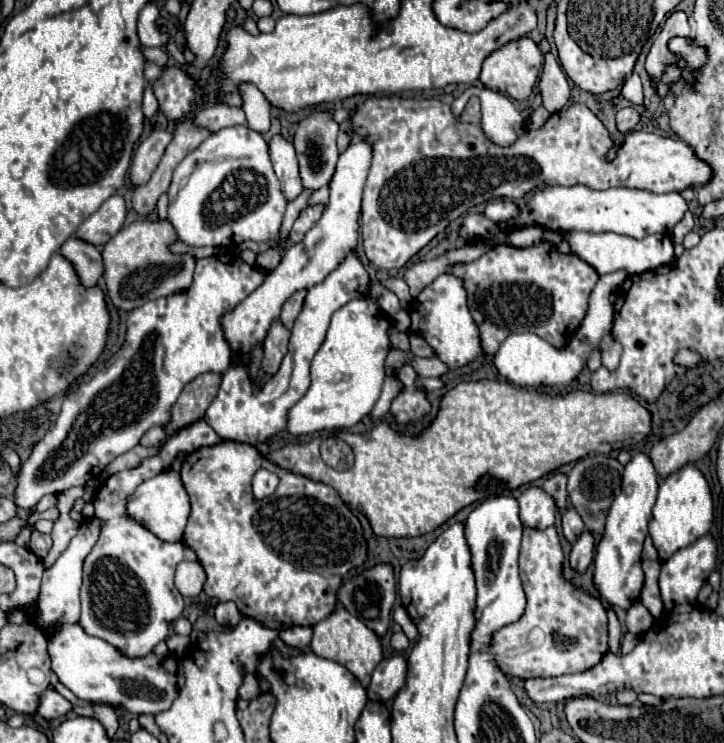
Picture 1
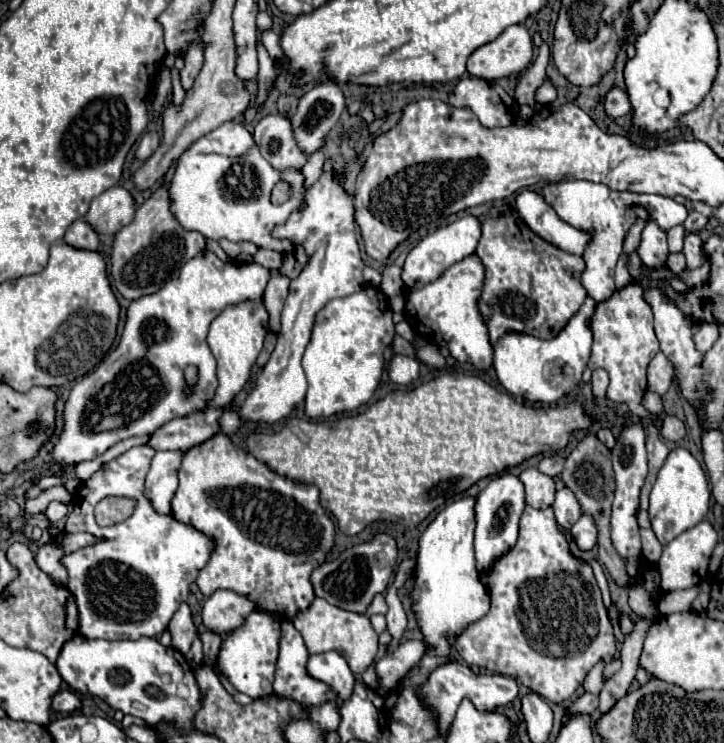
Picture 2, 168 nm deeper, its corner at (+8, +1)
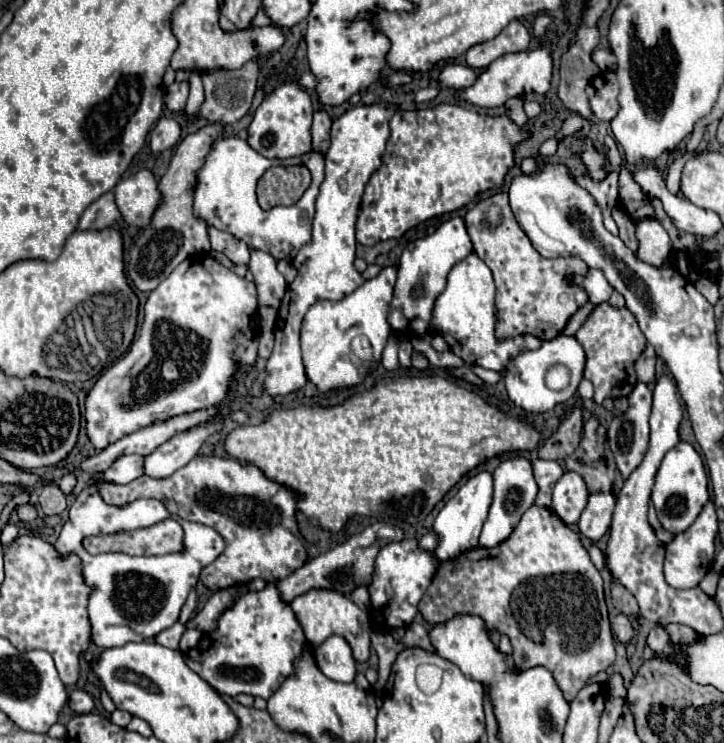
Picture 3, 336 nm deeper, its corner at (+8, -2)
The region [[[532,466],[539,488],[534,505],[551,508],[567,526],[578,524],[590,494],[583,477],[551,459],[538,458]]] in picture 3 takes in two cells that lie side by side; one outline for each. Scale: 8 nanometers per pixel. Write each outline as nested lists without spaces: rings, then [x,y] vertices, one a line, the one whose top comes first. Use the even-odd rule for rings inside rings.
[[[536,459],[532,463],[533,475],[537,482],[539,491],[534,505],[538,507],[550,508],[552,502],[553,488],[556,482],[565,473],[563,463],[551,459]]]
[[[566,470],[553,488],[550,508],[567,526],[578,524],[589,494],[583,477],[575,471]]]

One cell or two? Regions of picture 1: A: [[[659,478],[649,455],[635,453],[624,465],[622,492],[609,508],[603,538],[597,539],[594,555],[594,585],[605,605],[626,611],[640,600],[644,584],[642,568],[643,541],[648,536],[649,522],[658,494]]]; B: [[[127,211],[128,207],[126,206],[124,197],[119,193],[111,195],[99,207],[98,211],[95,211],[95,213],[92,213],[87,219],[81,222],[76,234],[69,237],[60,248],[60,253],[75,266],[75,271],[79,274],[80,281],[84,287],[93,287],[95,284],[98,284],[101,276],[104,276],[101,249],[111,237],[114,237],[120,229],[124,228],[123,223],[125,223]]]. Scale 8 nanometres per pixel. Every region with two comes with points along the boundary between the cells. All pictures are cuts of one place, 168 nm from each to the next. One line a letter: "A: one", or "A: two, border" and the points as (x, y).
A: one
B: two, border (75, 236), (91, 242), (100, 249)

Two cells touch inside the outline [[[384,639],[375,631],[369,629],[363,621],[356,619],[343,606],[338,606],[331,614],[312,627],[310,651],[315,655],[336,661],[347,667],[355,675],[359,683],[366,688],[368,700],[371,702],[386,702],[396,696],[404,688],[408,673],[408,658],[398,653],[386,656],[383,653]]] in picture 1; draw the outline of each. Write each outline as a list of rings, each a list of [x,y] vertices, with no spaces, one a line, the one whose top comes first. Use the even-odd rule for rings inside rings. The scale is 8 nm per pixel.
[[[338,606],[328,617],[312,627],[310,651],[324,659],[341,663],[355,675],[364,688],[367,688],[377,664],[386,657],[386,653],[383,653],[383,645],[381,645],[383,642],[384,639],[369,629],[363,621],[356,619],[343,606]]]
[[[398,653],[387,655],[373,671],[372,679],[366,688],[368,700],[386,702],[404,688],[408,673],[408,658]]]

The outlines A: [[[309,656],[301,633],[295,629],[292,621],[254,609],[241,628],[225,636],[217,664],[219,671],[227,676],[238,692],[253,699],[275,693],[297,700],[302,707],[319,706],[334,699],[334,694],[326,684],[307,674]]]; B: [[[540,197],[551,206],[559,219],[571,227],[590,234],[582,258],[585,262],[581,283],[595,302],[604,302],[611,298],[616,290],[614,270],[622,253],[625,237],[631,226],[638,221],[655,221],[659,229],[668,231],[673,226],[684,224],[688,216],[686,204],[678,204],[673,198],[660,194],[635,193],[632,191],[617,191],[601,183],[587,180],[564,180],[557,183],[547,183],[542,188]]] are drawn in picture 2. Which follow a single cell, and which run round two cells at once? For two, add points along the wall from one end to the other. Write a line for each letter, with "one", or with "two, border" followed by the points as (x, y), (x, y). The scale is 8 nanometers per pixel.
A: two, border (281, 620), (279, 622), (278, 651), (273, 675), (272, 688), (274, 692)
B: one

